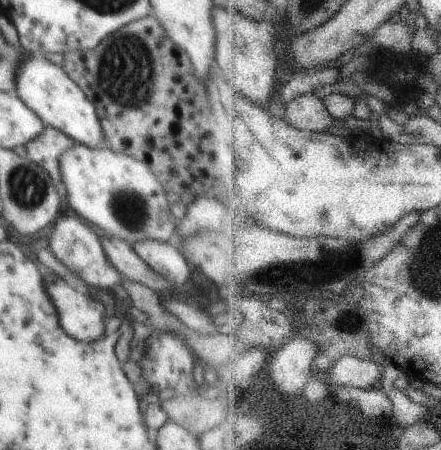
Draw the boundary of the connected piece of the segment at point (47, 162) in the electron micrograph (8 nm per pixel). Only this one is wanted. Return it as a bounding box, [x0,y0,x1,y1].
[24,125,75,186]

